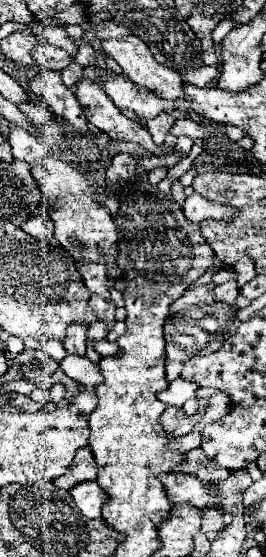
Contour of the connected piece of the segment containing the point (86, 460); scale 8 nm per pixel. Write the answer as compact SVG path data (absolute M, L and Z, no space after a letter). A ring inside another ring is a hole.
M82 447L76 451L76 457L72 465L66 469L66 473L54 479L54 485L68 491L82 481L92 481L92 479L96 479L96 463L94 463L92 451L88 447Z

